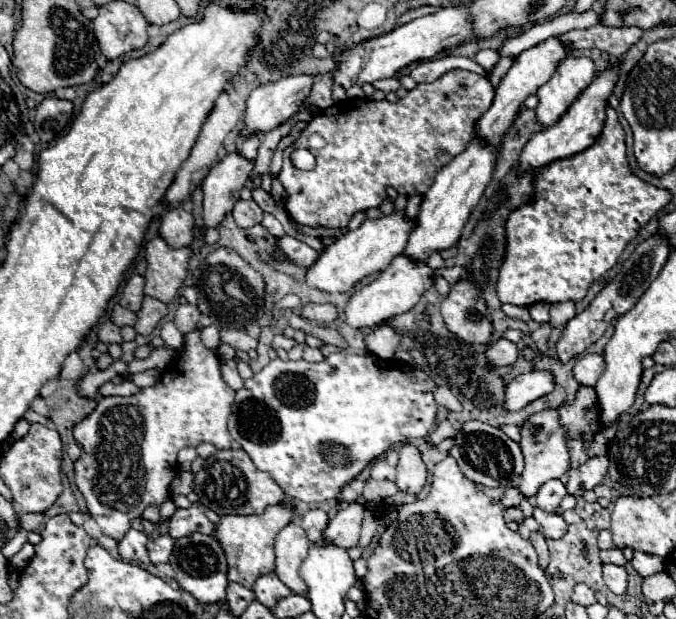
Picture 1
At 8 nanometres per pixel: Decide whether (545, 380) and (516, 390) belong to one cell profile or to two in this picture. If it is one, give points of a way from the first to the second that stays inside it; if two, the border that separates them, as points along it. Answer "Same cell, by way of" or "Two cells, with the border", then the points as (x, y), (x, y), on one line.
Same cell, by way of (530, 382)

